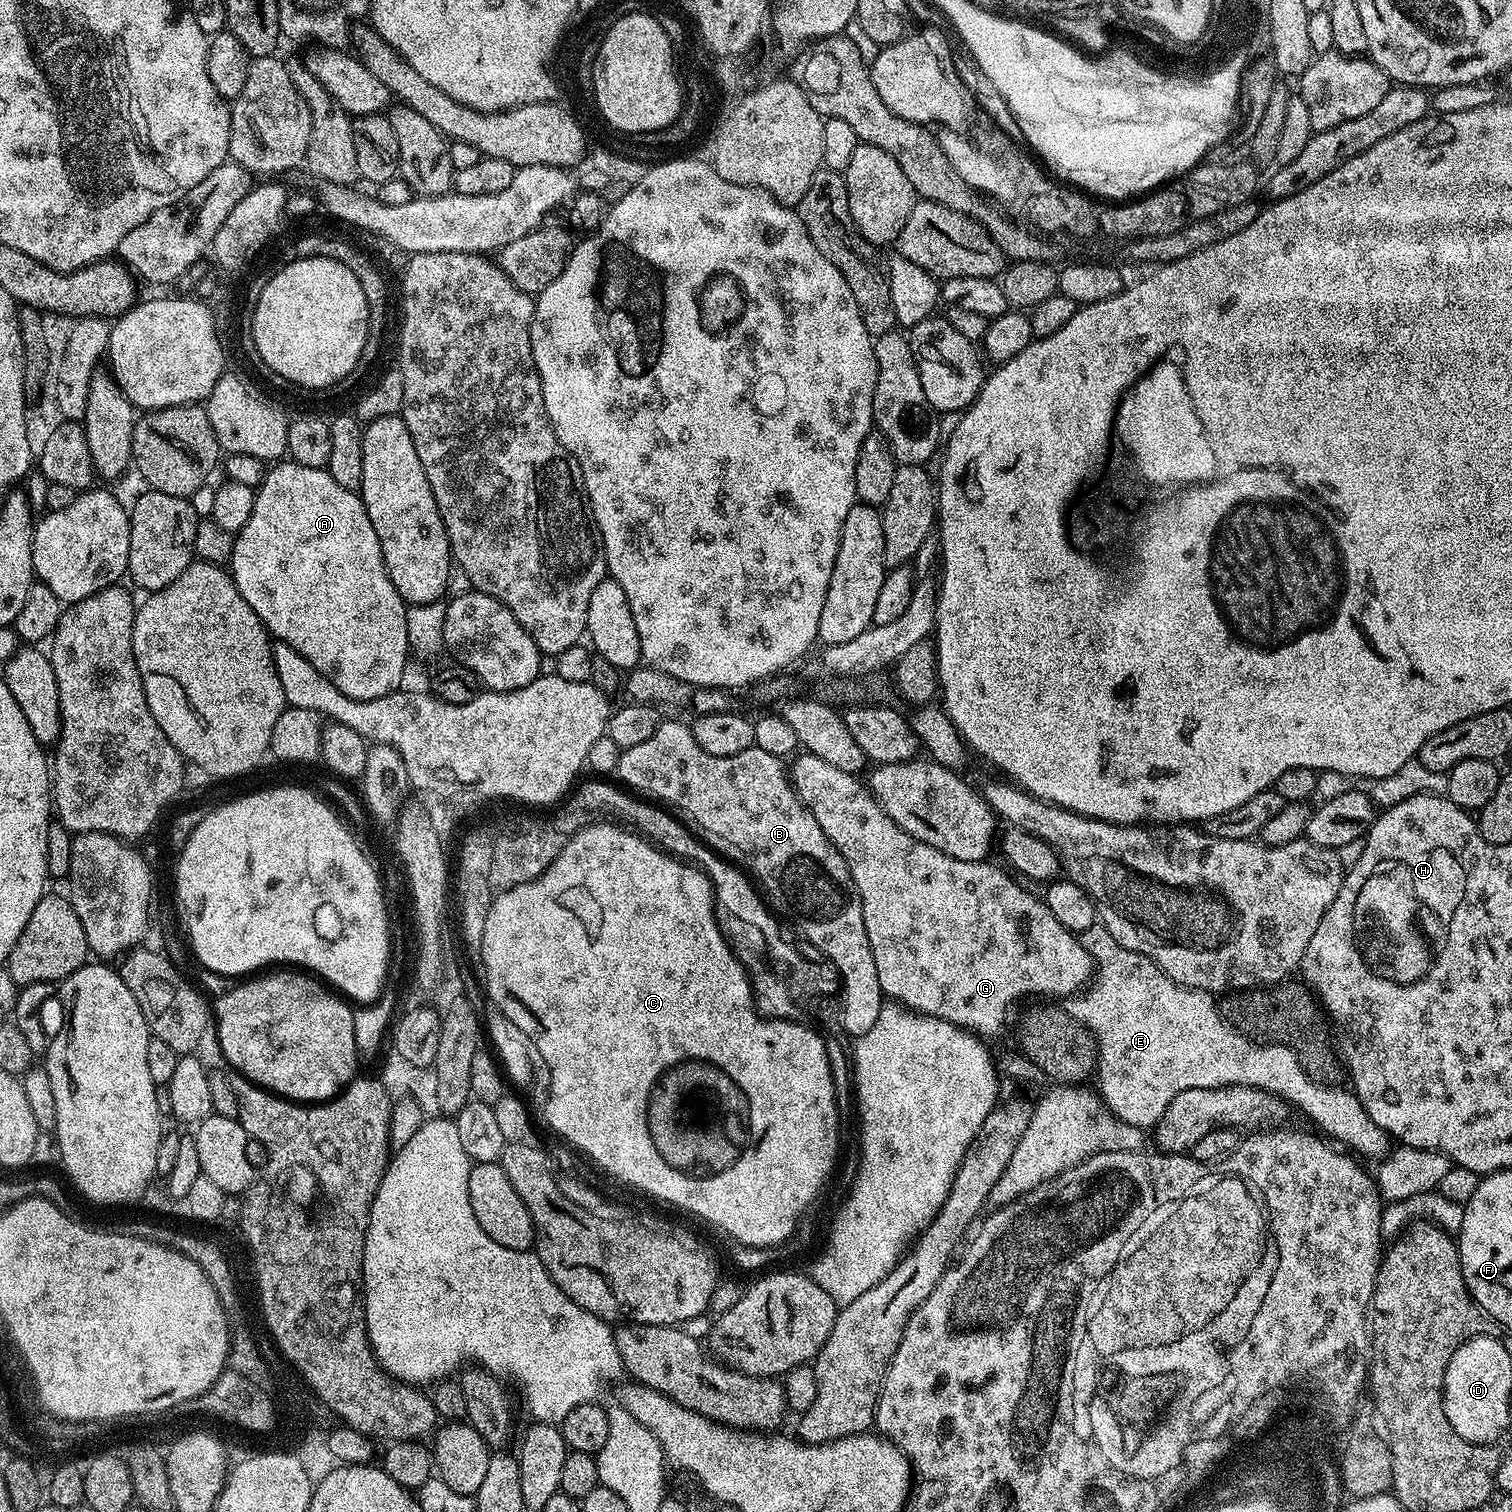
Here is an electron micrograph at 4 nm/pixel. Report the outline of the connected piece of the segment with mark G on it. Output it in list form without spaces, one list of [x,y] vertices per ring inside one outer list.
[[[809,752],[797,755],[792,762],[793,764],[790,764],[790,779],[798,798],[807,806],[810,814],[814,814],[814,818],[818,818],[818,826],[822,826],[828,841],[840,851],[854,878],[854,886],[862,898],[862,918],[866,922],[866,938],[870,938],[870,950],[874,953],[874,967],[878,970],[878,986],[882,986],[884,995],[889,1001],[901,1004],[909,1012],[920,1012],[923,1016],[933,1016],[959,1028],[966,1028],[981,1038],[989,1038],[988,1036],[996,1036],[1003,1030],[1004,1019],[1007,1018],[1012,1004],[1018,1003],[1023,996],[1071,998],[1088,987],[1094,976],[1094,965],[1090,954],[1086,954],[1086,950],[1081,946],[1079,935],[1066,930],[1066,926],[1062,926],[1062,922],[1058,922],[1058,918],[1054,918],[1054,914],[1050,914],[1043,899],[1037,893],[1035,896],[1034,893],[1027,892],[1023,888],[1025,885],[1011,871],[1005,870],[999,863],[996,865],[983,860],[962,862],[958,858],[950,858],[950,854],[946,854],[942,850],[934,850],[934,846],[926,846],[926,842],[918,842],[918,838],[906,834],[906,830],[902,830],[902,826],[898,826],[889,818],[884,807],[869,792],[867,783],[853,773],[838,770],[838,766],[830,766],[830,762],[822,762],[822,758]]]

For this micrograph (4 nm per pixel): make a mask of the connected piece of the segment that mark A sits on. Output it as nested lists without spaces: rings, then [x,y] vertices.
[[[280,462],[269,467],[264,474],[264,481],[255,489],[254,510],[250,514],[250,522],[242,526],[240,532],[235,533],[234,554],[230,561],[232,580],[238,586],[238,594],[250,602],[254,614],[264,623],[264,627],[276,640],[286,642],[298,650],[308,659],[321,674],[342,694],[346,694],[355,700],[373,700],[379,696],[385,696],[397,691],[404,680],[404,671],[410,661],[410,649],[408,647],[408,635],[406,634],[406,614],[409,605],[394,590],[394,582],[390,582],[386,562],[382,554],[382,546],[378,542],[378,534],[374,534],[374,522],[370,522],[370,514],[366,514],[366,506],[363,499],[357,493],[346,490],[346,486],[338,486],[332,475],[322,468],[311,468],[291,462]]]

